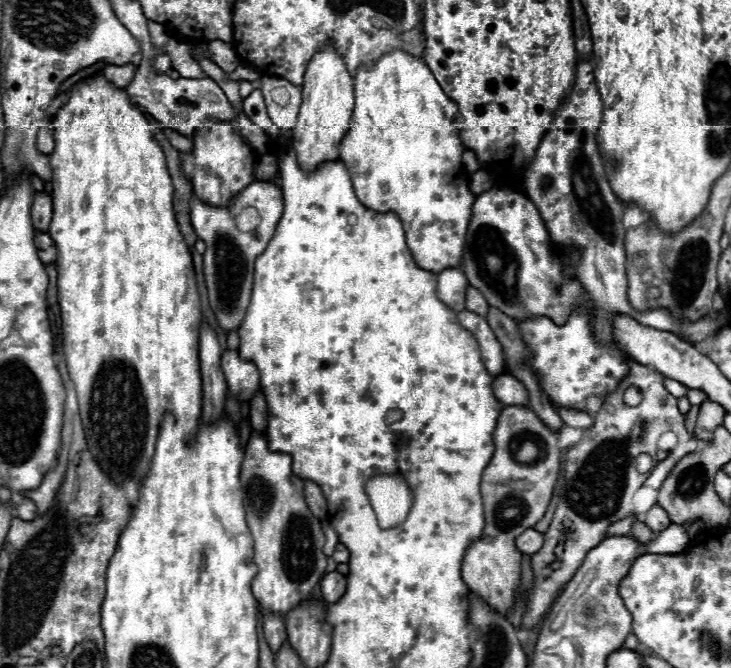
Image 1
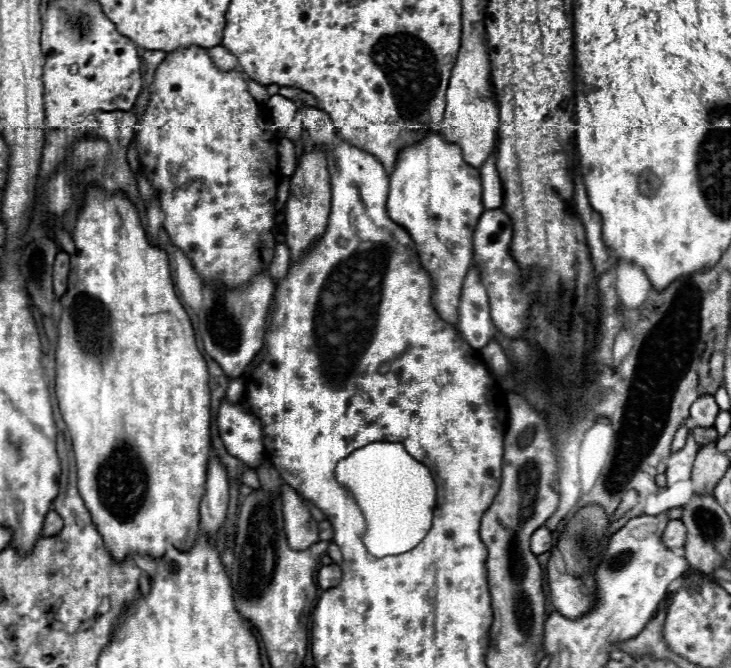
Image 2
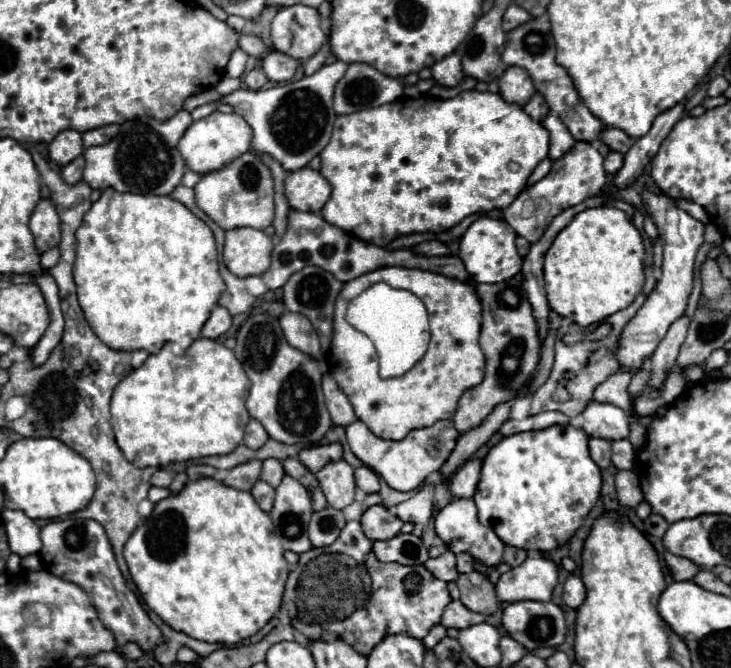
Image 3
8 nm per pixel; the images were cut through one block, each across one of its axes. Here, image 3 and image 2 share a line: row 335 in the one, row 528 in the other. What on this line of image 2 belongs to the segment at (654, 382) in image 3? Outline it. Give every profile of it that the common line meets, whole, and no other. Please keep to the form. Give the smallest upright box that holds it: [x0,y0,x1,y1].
[662,520,686,548]

